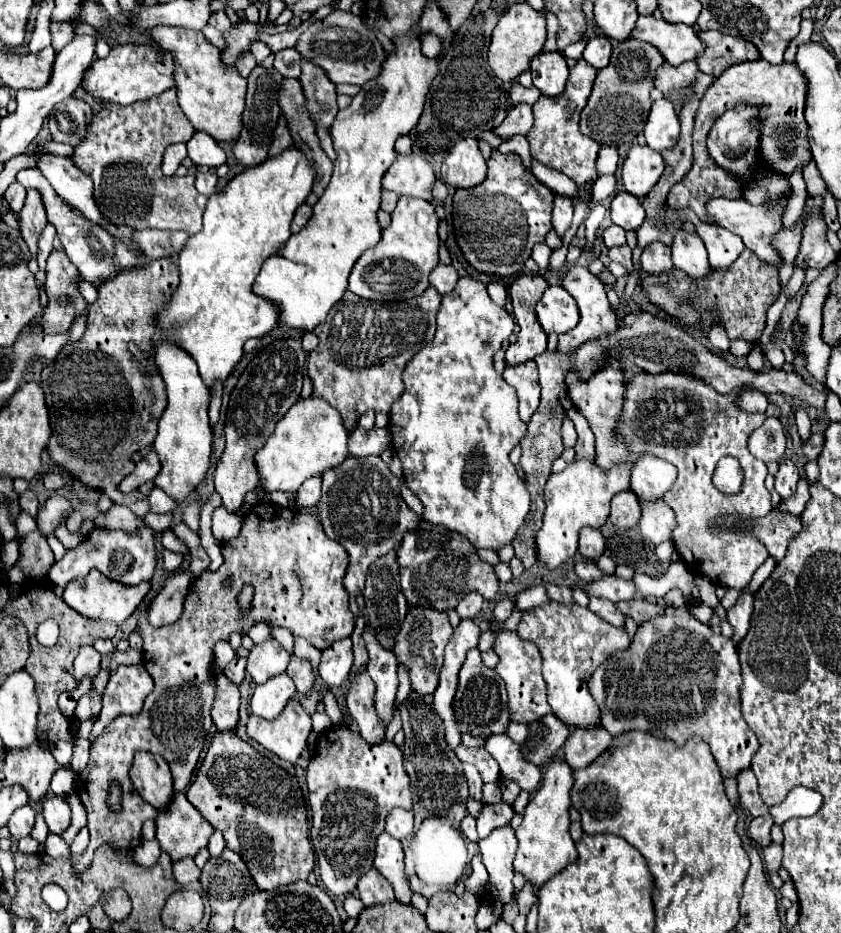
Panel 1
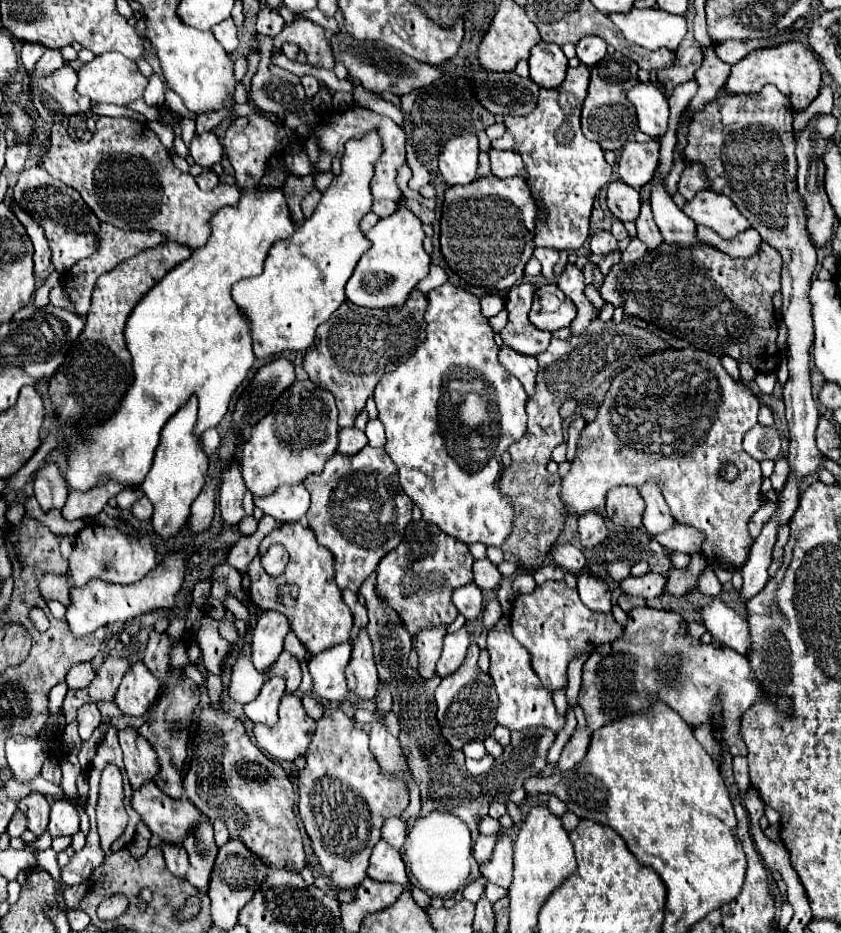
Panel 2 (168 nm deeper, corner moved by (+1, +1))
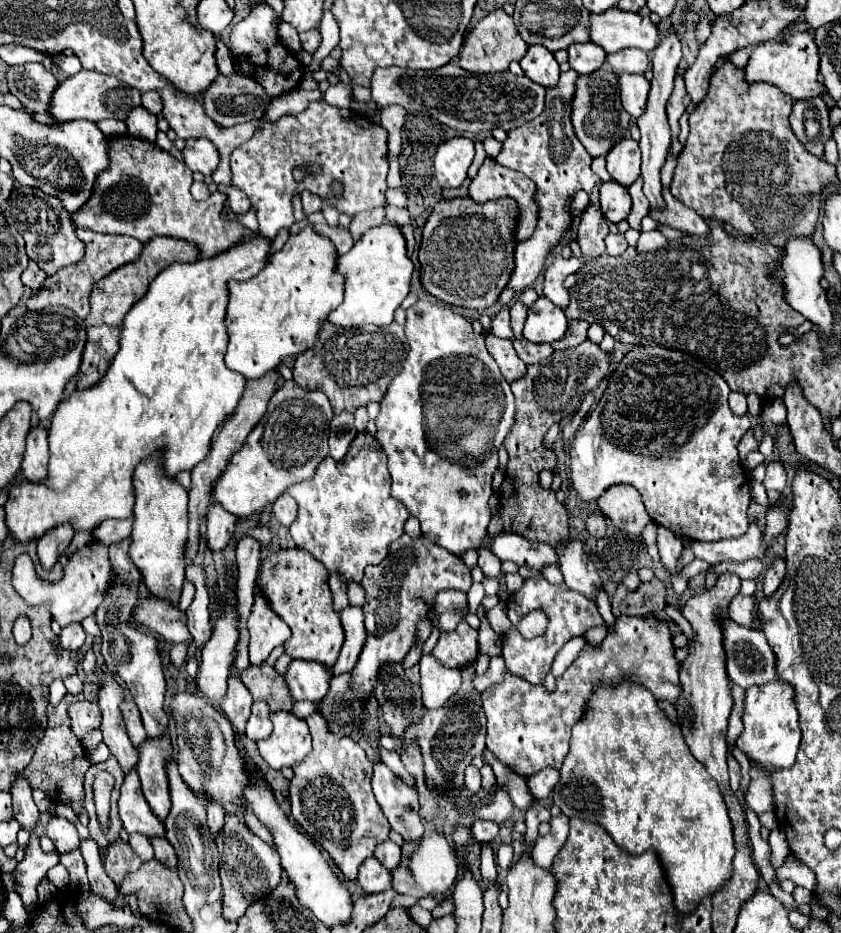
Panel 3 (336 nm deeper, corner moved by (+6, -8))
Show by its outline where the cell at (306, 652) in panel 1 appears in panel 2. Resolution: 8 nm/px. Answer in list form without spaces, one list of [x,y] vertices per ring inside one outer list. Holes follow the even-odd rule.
[[[293,631],[287,633],[287,637],[285,637],[285,647],[283,647],[283,649],[289,651],[291,655],[295,655],[297,659],[309,661],[309,657],[311,657],[311,653],[307,653],[307,649],[303,647],[303,643],[297,639],[297,635],[295,635]]]

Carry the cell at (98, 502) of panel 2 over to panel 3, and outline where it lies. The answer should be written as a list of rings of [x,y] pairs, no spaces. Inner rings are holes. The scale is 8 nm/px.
[[[54,526],[50,534],[44,534],[38,540],[38,558],[46,568],[52,568],[54,562],[60,558],[60,554],[68,548],[70,540],[74,536],[74,530],[70,526]]]

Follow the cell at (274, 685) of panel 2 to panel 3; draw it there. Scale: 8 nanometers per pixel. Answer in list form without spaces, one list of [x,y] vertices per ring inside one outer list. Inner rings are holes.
[[[266,702],[252,704],[252,714],[246,722],[246,736],[250,740],[256,742],[260,738],[266,738],[272,732],[272,722],[270,722],[268,714],[270,714],[270,708],[266,706]]]

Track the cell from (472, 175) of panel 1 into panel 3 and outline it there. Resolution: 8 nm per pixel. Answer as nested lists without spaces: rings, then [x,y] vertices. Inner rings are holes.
[[[458,136],[444,142],[434,156],[434,176],[442,188],[458,188],[472,164],[474,142]]]

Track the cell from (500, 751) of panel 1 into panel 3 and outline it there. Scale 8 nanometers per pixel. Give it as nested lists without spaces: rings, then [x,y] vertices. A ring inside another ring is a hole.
[[[622,682],[616,688],[598,686],[592,696],[588,702],[590,710],[572,728],[570,752],[560,768],[560,782],[552,790],[552,800],[564,816],[600,824],[632,856],[654,850],[672,890],[676,912],[682,916],[690,914],[704,898],[722,890],[732,874],[732,822],[718,784],[690,754],[680,728],[658,708],[650,690],[634,682]]]

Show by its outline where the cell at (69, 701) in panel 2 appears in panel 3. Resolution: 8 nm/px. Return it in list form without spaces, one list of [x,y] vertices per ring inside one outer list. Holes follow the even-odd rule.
[[[70,698],[62,700],[58,706],[48,706],[48,726],[44,732],[44,738],[36,746],[36,752],[32,756],[32,762],[26,766],[24,774],[30,780],[32,788],[44,790],[52,800],[68,804],[78,812],[82,808],[84,800],[84,774],[90,768],[88,756],[84,746],[78,742],[78,738],[70,730],[70,716],[68,716],[68,704]]]

